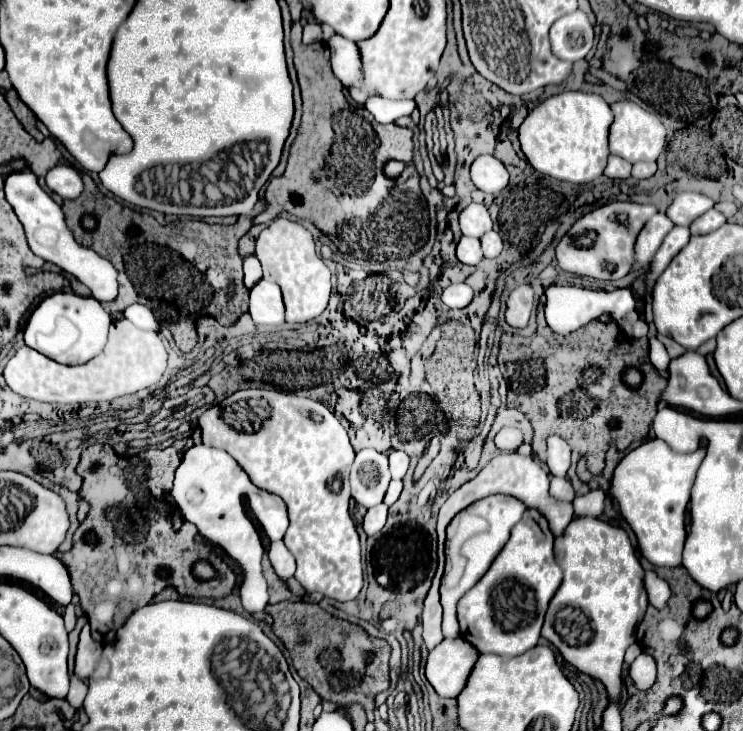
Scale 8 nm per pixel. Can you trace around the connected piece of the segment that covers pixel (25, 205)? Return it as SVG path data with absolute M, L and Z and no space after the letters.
M33 172L9 174L5 178L5 196L7 196L7 202L13 206L17 218L21 220L21 224L25 228L27 244L35 256L59 266L63 272L67 272L71 276L75 276L79 282L83 282L91 290L93 298L97 298L99 302L115 300L117 270L113 268L113 264L109 264L109 260L101 258L97 252L91 252L89 248L75 242L73 234L69 232L69 228L65 224L61 206L39 186L37 176Z

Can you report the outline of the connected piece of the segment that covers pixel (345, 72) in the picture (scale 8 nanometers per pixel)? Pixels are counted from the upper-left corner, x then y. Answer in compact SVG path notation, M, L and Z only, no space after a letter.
M335 34L329 42L329 50L331 50L333 72L343 82L343 86L349 88L351 84L357 84L361 76L361 60L359 60L355 42L347 40L347 46L345 46L345 38Z

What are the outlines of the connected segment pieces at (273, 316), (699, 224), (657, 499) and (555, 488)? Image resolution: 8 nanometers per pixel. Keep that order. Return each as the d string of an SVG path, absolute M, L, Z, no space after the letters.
M259 280L251 288L251 300L249 300L249 314L255 324L261 326L281 326L285 324L285 308L281 290L277 284Z
M711 208L711 210L705 212L703 216L699 216L699 218L689 226L689 230L691 230L691 234L709 234L709 232L717 230L719 226L723 226L725 222L727 222L727 218L725 218L721 212L717 212L715 208Z
M647 440L627 452L613 470L609 496L617 500L619 510L637 536L639 552L653 566L681 566L681 550L685 542L685 510L695 472L705 452L675 454L663 440Z
M552 477L550 480L549 494L555 500L571 502L573 500L573 486L571 486L571 482L567 478Z

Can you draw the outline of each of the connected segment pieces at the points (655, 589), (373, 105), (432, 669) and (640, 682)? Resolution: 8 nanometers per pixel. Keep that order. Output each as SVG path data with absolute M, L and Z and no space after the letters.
M653 570L645 571L644 585L648 595L649 604L662 610L671 597L671 589L666 581L661 579Z
M369 98L365 102L365 108L375 116L377 122L389 124L395 122L401 116L409 116L416 108L416 102L413 99L404 100L383 100L383 98Z
M461 636L445 638L429 650L425 676L439 696L457 698L477 662L479 652Z
M639 654L635 658L635 662L631 664L631 668L629 668L629 674L635 680L635 684L637 684L639 690L647 690L653 684L655 674L657 674L655 660L649 654Z

